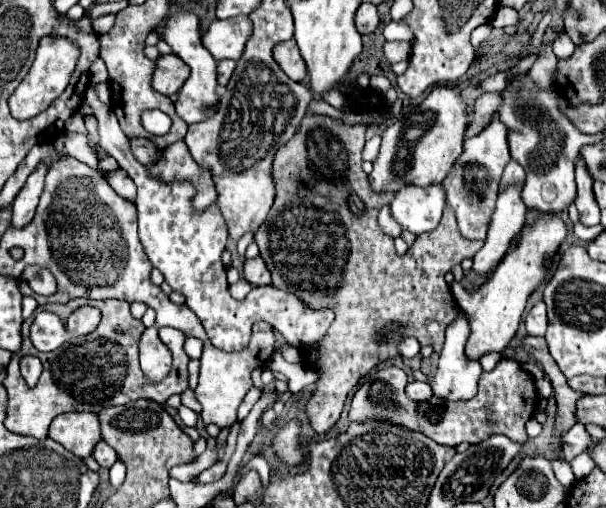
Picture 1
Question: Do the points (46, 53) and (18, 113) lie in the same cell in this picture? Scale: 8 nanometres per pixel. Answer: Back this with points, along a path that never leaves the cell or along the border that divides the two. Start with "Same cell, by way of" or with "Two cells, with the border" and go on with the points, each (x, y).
Same cell, by way of (21, 113)

